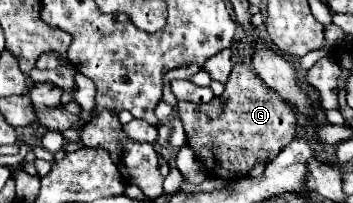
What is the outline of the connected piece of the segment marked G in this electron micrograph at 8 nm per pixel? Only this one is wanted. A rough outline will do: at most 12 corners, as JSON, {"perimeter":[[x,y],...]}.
{"perimeter":[[242,64],[178,102],[210,176],[242,178],[294,140],[292,108]]}

